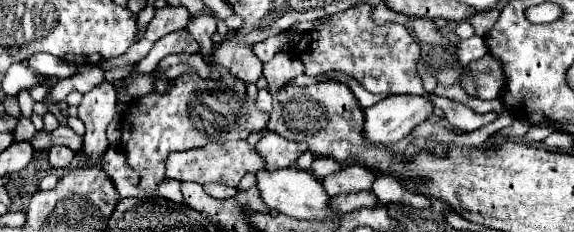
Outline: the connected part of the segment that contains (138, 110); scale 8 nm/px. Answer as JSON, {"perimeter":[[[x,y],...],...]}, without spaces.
{"perimeter":[[[186,73],[174,79],[174,87],[170,87],[166,95],[150,93],[134,99],[122,125],[120,143],[130,167],[140,175],[140,187],[150,193],[156,191],[156,185],[164,179],[166,161],[172,151],[186,151],[230,139],[246,139],[252,131],[264,129],[268,125],[268,113],[258,111],[254,101],[244,97],[244,93],[246,85],[230,73],[224,73],[218,81]]]}

